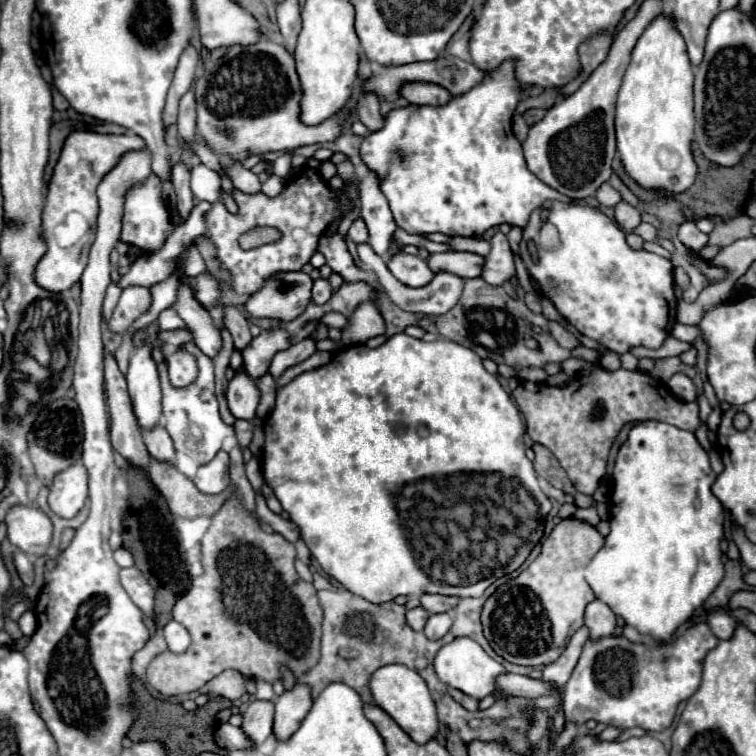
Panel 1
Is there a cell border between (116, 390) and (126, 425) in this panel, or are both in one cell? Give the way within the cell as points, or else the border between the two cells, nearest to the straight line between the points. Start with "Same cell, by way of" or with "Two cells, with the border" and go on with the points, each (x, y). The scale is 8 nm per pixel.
Same cell, by way of (116, 408)

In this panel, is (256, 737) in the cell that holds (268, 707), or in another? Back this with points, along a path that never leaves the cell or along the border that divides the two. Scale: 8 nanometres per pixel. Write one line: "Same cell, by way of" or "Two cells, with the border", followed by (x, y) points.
Same cell, by way of (263, 722)

